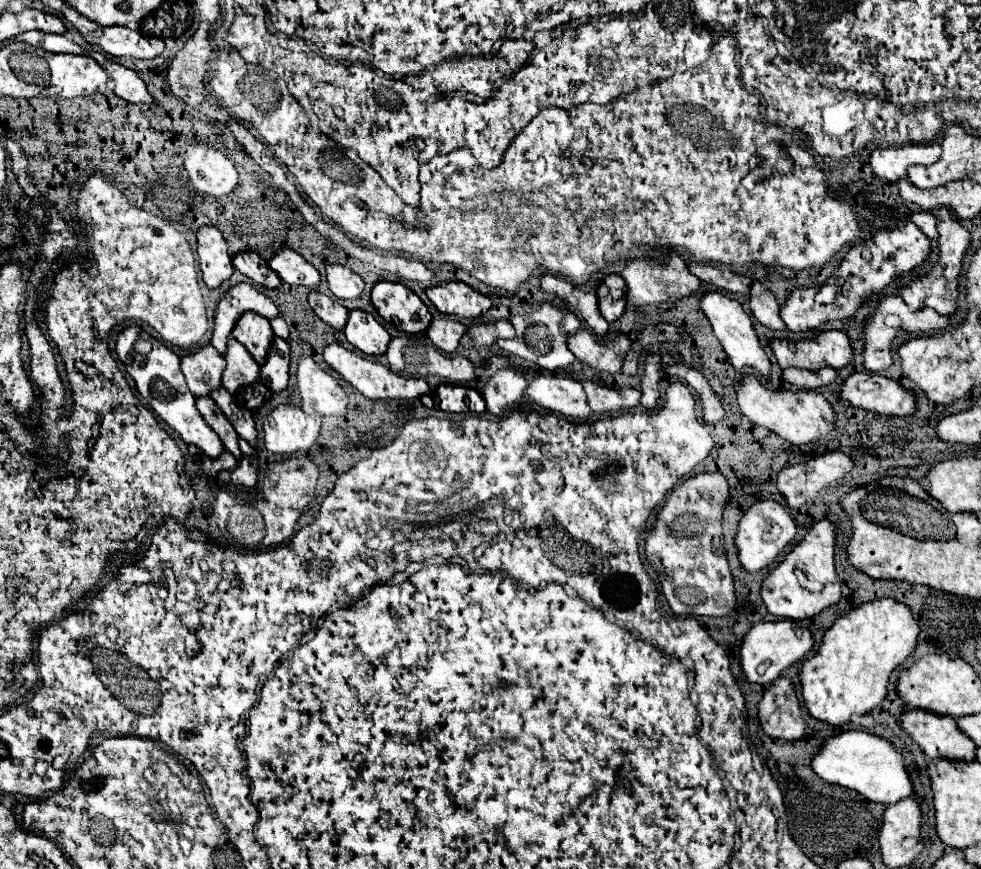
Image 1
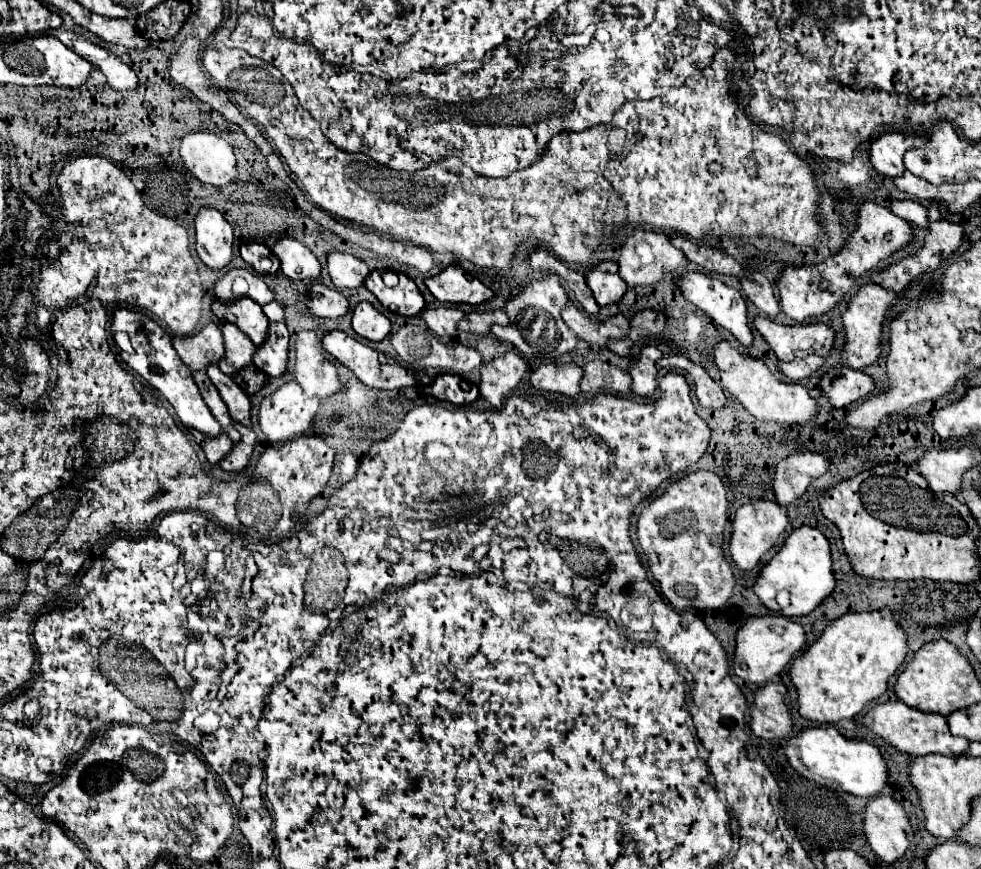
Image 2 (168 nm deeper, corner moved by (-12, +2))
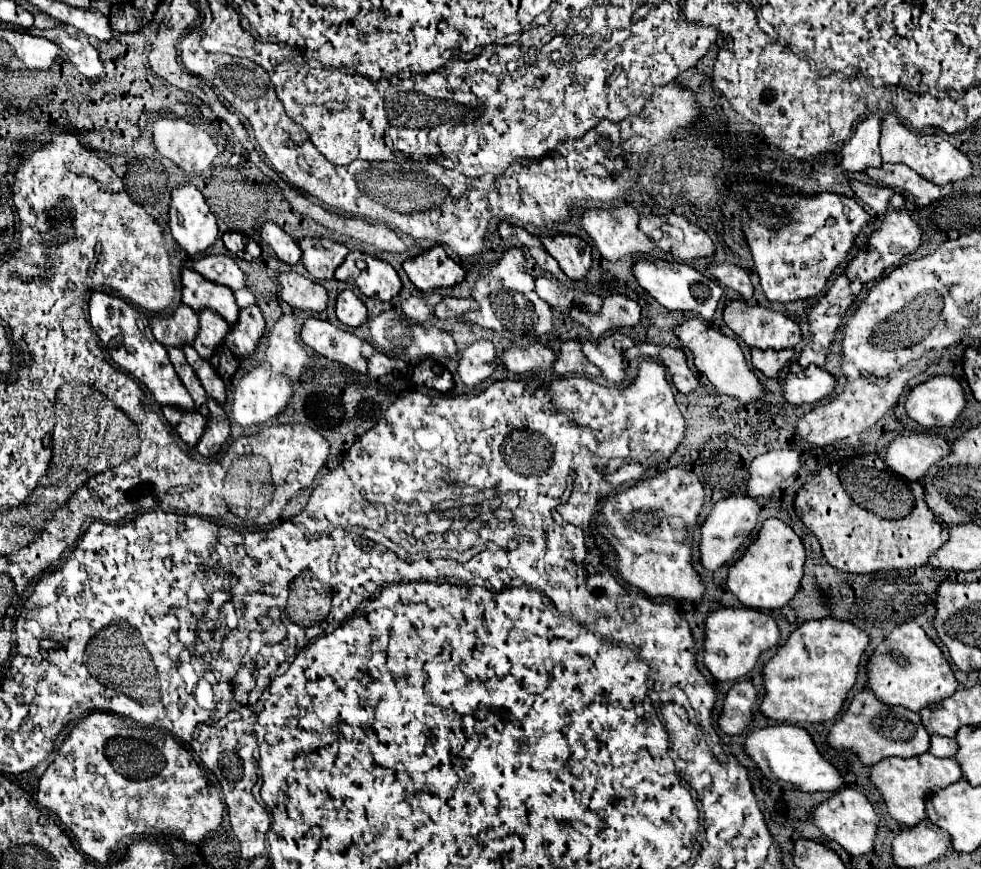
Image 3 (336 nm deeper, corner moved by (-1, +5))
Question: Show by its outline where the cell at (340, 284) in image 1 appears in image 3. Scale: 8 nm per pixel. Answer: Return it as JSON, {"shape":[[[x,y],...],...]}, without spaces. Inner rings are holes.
{"shape":[[[301,237],[299,247],[303,251],[303,265],[315,279],[333,279],[335,269],[345,261],[349,249],[331,239]]]}

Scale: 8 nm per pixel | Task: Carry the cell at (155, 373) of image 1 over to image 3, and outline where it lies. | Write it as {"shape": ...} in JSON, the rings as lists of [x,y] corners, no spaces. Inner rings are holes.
{"shape":[[[91,291],[89,321],[95,333],[99,335],[103,347],[107,349],[109,357],[121,369],[125,369],[135,379],[139,379],[155,395],[155,399],[161,405],[173,405],[185,411],[193,409],[193,399],[189,399],[189,393],[185,391],[181,379],[177,379],[177,373],[173,371],[173,365],[169,363],[167,349],[153,337],[149,319],[139,309],[135,309],[131,303],[127,303],[121,297],[115,297],[103,291]]]}

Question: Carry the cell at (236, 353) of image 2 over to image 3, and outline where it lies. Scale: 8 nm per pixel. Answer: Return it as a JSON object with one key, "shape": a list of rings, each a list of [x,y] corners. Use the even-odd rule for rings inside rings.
{"shape":[[[201,309],[197,311],[197,315],[199,315],[199,331],[193,341],[193,347],[201,357],[209,359],[209,355],[213,355],[213,347],[221,343],[221,335],[225,335],[229,325],[225,323],[225,319],[221,319],[221,315],[209,309]]]}

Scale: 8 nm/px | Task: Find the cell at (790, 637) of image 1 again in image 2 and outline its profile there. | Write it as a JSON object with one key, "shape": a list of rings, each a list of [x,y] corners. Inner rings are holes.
{"shape":[[[752,616],[748,622],[738,630],[736,636],[736,654],[734,654],[734,672],[746,682],[754,682],[758,686],[764,686],[774,676],[782,674],[786,664],[792,660],[792,656],[804,648],[808,642],[808,636],[804,628],[798,622],[788,620],[786,616]]]}

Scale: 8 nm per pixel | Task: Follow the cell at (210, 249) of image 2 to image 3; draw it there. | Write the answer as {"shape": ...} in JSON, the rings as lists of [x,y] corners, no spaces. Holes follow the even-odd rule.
{"shape":[[[183,183],[171,189],[169,229],[189,255],[205,251],[217,239],[217,219],[195,185]]]}

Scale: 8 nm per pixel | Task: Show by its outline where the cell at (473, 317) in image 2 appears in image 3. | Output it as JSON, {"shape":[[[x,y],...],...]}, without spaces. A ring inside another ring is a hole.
{"shape":[[[443,297],[441,305],[437,305],[435,315],[439,319],[447,319],[447,317],[457,317],[463,315],[465,311],[475,311],[475,303],[473,299],[455,299],[455,297]]]}

